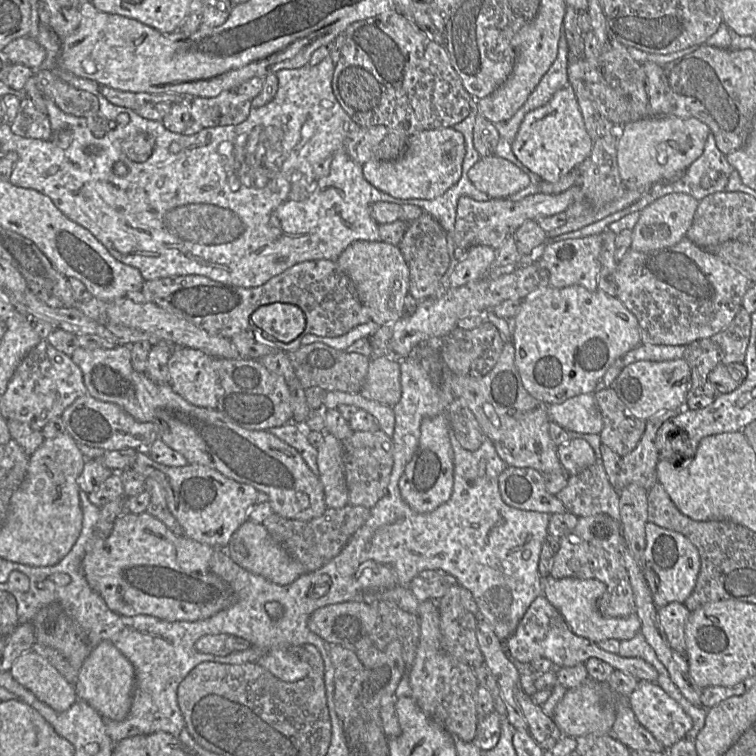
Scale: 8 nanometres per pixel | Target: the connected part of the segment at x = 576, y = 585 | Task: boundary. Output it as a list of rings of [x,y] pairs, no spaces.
[[[548,575],[542,578],[542,593],[562,614],[572,632],[595,643],[607,639],[630,640],[641,631],[641,621],[637,613],[625,618],[604,617],[598,610],[598,599],[605,593],[606,585],[596,579],[562,578]]]

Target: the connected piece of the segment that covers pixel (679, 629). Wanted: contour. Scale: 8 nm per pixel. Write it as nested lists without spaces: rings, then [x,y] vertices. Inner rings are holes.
[[[672,602],[659,609],[658,618],[667,640],[675,651],[686,656],[686,623],[691,612],[685,603]]]

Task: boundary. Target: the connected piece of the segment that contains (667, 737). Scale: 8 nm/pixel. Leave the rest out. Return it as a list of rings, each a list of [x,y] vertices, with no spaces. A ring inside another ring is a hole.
[[[638,681],[627,701],[637,721],[665,750],[682,740],[693,726],[691,717],[656,682]]]

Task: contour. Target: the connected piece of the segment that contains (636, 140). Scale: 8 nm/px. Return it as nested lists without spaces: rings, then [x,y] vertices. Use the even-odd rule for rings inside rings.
[[[676,116],[647,117],[627,122],[618,128],[617,164],[624,189],[650,188],[662,181],[672,181],[701,156],[709,127],[696,118]]]

